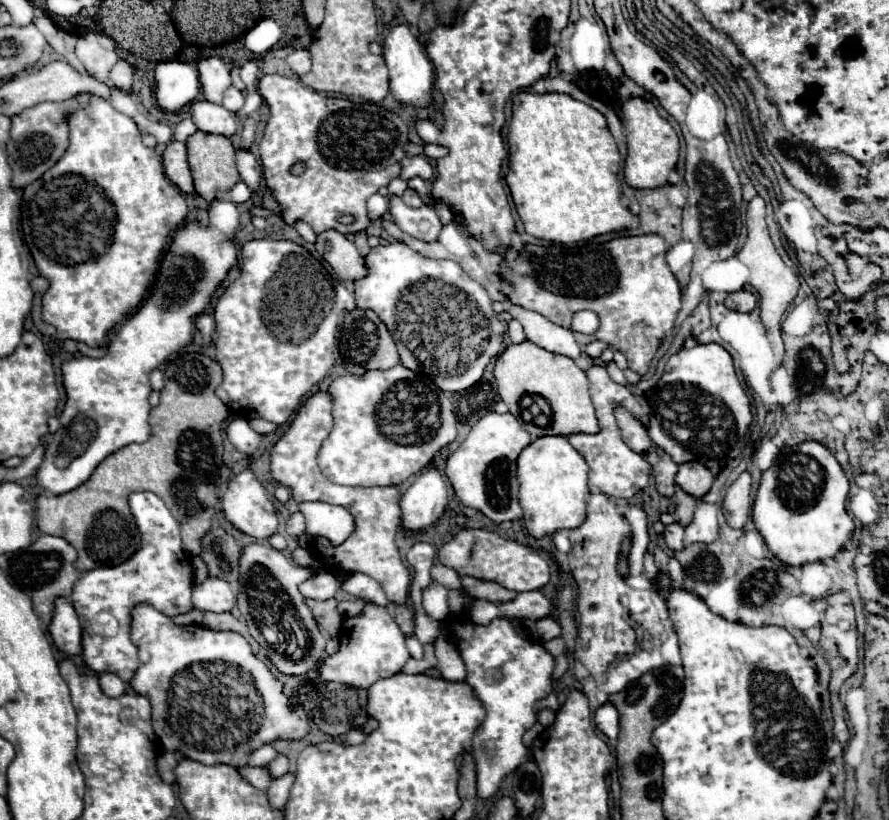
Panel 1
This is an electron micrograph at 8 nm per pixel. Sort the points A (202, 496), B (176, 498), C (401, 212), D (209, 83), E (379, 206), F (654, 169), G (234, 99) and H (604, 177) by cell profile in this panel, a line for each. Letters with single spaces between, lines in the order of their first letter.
A B
C
D
E
F
G
H

